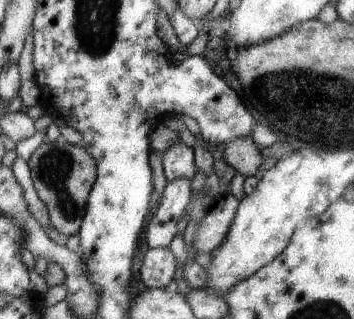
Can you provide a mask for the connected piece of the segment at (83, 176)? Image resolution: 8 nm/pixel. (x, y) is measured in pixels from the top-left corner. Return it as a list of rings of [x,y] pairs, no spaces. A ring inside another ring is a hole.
[[[63,136],[54,142],[45,140],[28,160],[35,190],[47,207],[49,222],[66,237],[81,230],[86,202],[97,182],[97,162],[83,147],[72,145]]]

